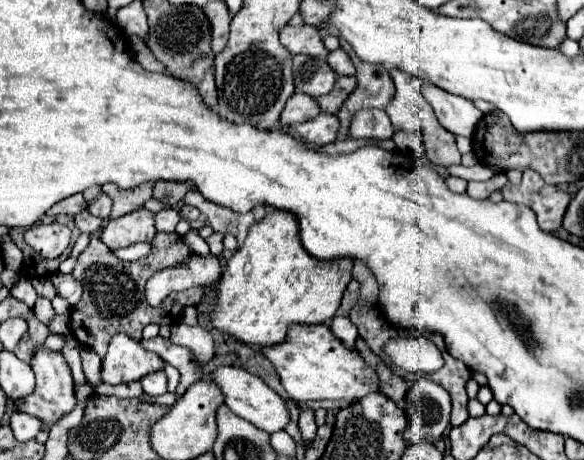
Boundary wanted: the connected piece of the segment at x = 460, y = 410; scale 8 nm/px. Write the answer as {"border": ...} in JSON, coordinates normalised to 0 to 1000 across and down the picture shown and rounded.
{"border":[[[759,752],[759,822],[752,822],[752,835],[762,839],[762,848],[772,857],[776,870],[776,896],[772,896],[772,926],[789,926],[803,900],[800,900],[800,852],[796,830],[810,817],[810,809],[783,778],[776,778],[762,752]]]}

